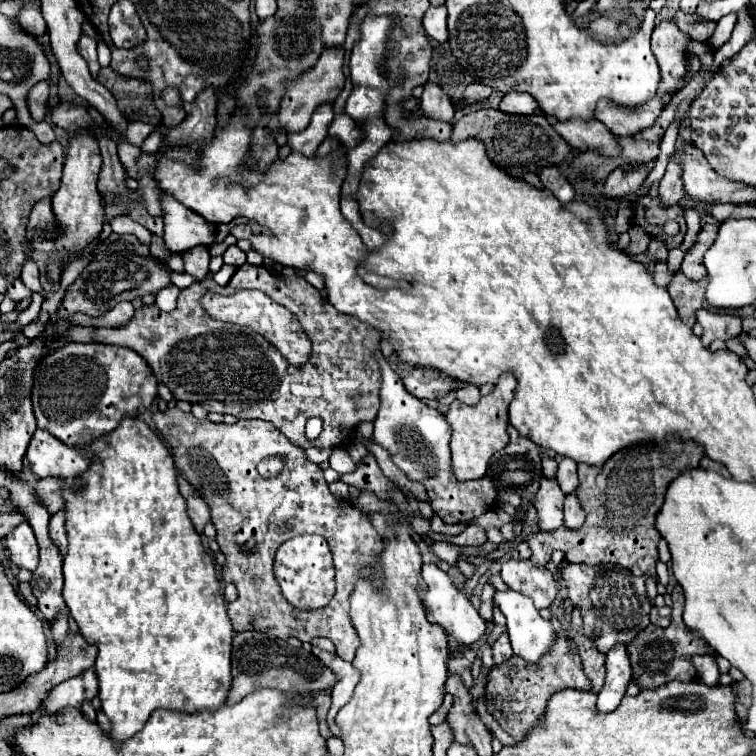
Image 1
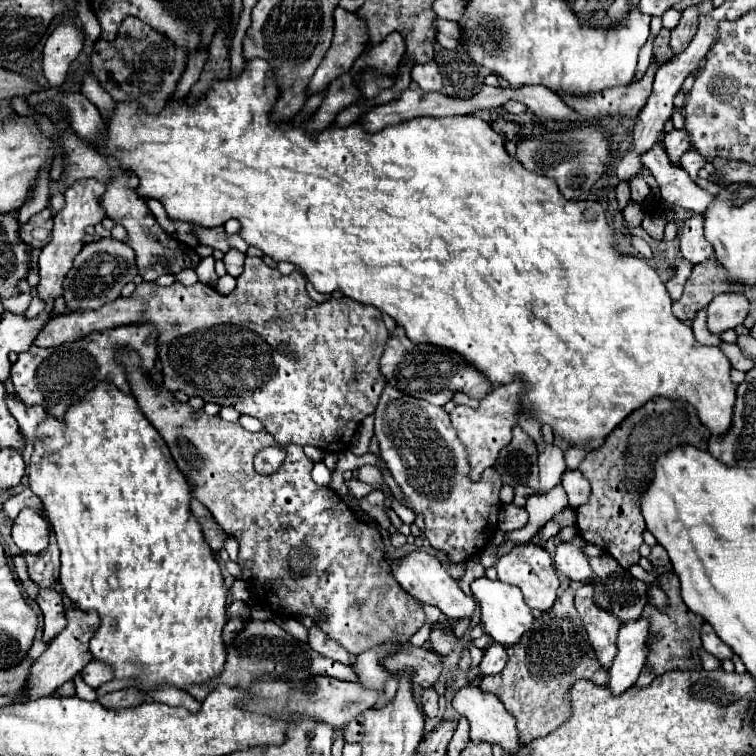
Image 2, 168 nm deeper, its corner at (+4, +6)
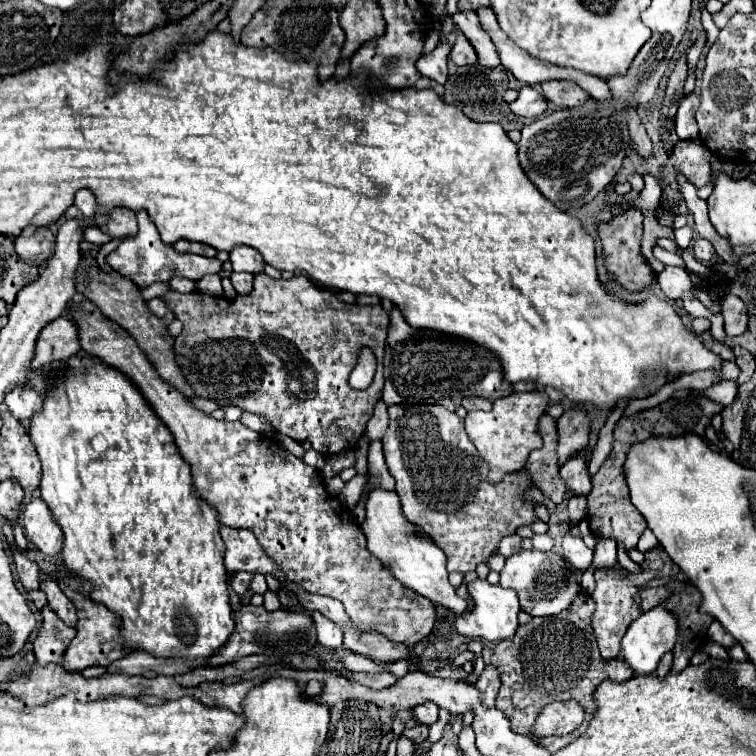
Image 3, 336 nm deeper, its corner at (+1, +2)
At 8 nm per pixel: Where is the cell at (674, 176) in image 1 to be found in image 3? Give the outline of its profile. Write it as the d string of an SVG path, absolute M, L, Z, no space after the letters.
M690 92L684 96L684 100L678 106L678 114L676 114L676 132L680 136L680 140L690 140L690 138L698 138L698 128L696 128L696 120L694 120L694 112L700 106L700 94L698 92Z

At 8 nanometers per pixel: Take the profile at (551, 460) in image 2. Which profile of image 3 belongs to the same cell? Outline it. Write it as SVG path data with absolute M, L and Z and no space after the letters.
M570 408L558 418L560 464L564 464L564 460L568 460L572 454L588 446L588 434L590 434L590 418L582 408Z

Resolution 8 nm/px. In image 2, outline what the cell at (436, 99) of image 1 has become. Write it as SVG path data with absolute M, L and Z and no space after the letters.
M435 62L415 64L411 68L411 80L415 80L419 84L419 88L425 90L425 92L441 90L441 74L439 74Z

